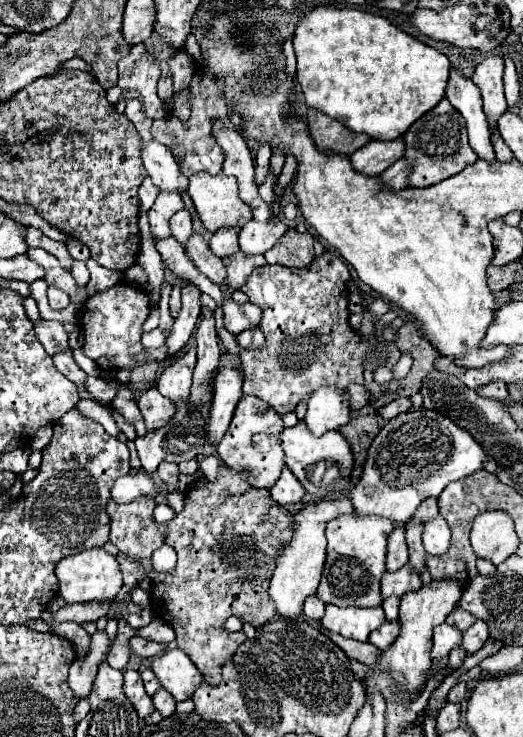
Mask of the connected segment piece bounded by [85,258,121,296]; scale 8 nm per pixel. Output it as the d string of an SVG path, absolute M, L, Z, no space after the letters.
M89 258L85 264L87 264L87 270L89 270L89 274L91 274L91 280L89 280L89 284L87 284L89 296L99 294L101 290L113 288L115 284L121 282L121 274L119 274L119 272L113 272L113 270L107 270L107 268L99 266L93 258Z

